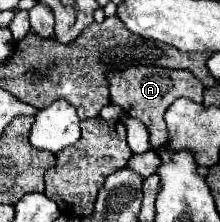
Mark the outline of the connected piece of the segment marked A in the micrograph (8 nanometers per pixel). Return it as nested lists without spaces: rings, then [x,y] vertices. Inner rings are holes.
[[[132,65],[122,71],[106,73],[106,79],[108,79],[112,103],[120,105],[130,117],[144,123],[144,127],[150,133],[152,147],[162,147],[166,143],[168,133],[166,133],[166,123],[162,119],[164,111],[178,97],[186,97],[186,99],[202,103],[202,95],[204,95],[204,85],[190,71],[174,71],[174,69],[162,69],[152,65]]]

